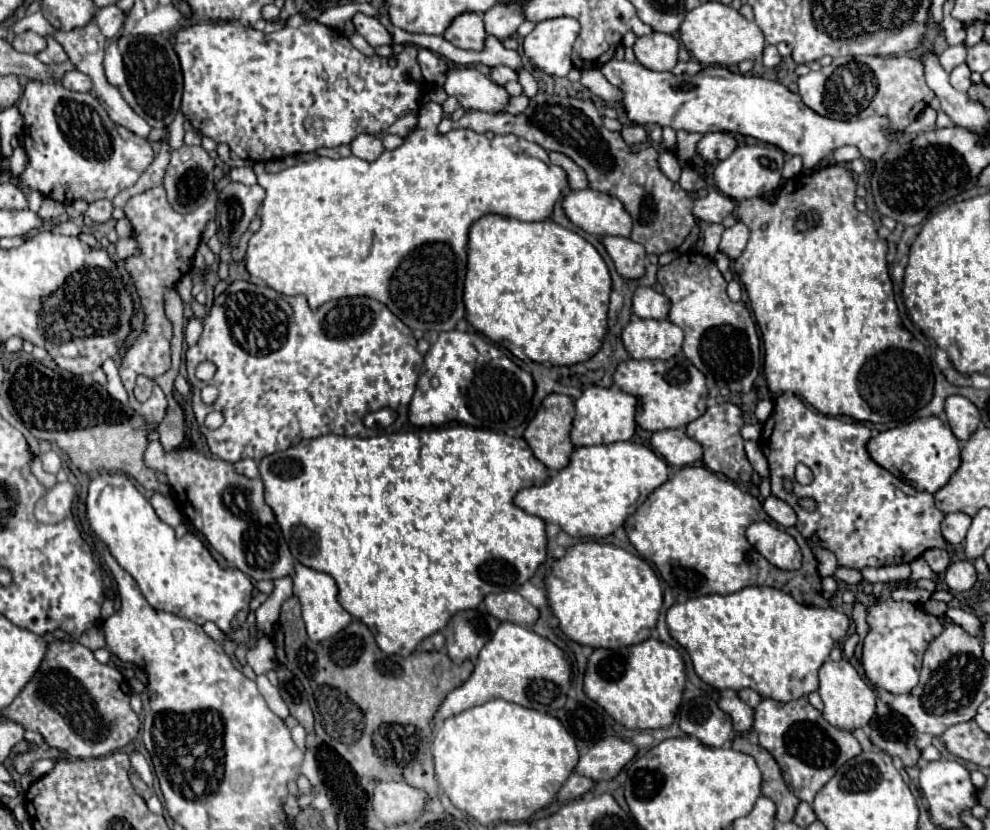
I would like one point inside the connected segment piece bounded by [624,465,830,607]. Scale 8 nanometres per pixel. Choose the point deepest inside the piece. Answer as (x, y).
(692, 528)

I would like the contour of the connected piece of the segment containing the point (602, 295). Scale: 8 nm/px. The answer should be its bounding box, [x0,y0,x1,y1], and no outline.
[462,215,612,365]

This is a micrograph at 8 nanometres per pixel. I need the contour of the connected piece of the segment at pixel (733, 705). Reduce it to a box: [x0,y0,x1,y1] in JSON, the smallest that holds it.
[718,695,754,733]

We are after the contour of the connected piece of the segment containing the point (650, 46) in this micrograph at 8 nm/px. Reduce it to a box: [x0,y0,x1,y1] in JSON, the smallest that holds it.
[632,31,678,71]

